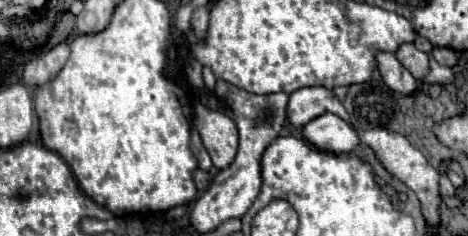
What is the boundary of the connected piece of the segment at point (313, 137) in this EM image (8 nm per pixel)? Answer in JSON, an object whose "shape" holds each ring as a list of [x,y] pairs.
{"shape":[[[323,114],[303,126],[305,138],[319,150],[327,152],[351,152],[357,148],[359,138],[351,124],[335,114]]]}

